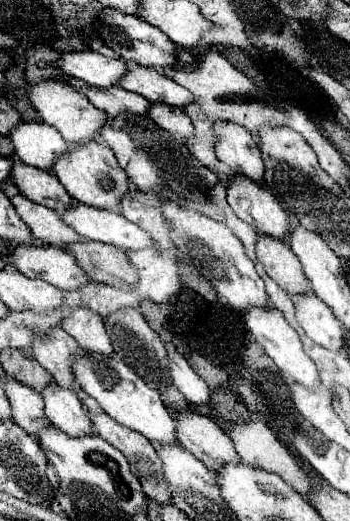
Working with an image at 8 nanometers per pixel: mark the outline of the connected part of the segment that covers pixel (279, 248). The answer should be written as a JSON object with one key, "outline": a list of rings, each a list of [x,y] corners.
{"outline":[[[259,235],[257,259],[265,265],[267,275],[291,297],[311,291],[311,283],[303,273],[297,255],[289,245],[275,241],[267,235]]]}

